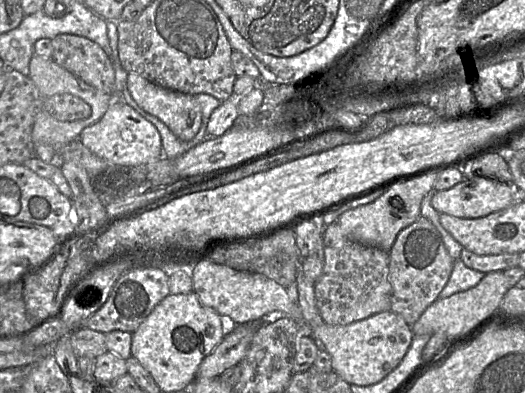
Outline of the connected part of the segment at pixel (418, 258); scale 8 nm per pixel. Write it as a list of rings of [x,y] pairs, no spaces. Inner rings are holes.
[[[420,216],[401,230],[389,251],[391,311],[400,315],[409,325],[413,325],[438,299],[452,273],[454,261],[448,254],[439,232],[428,219]]]

